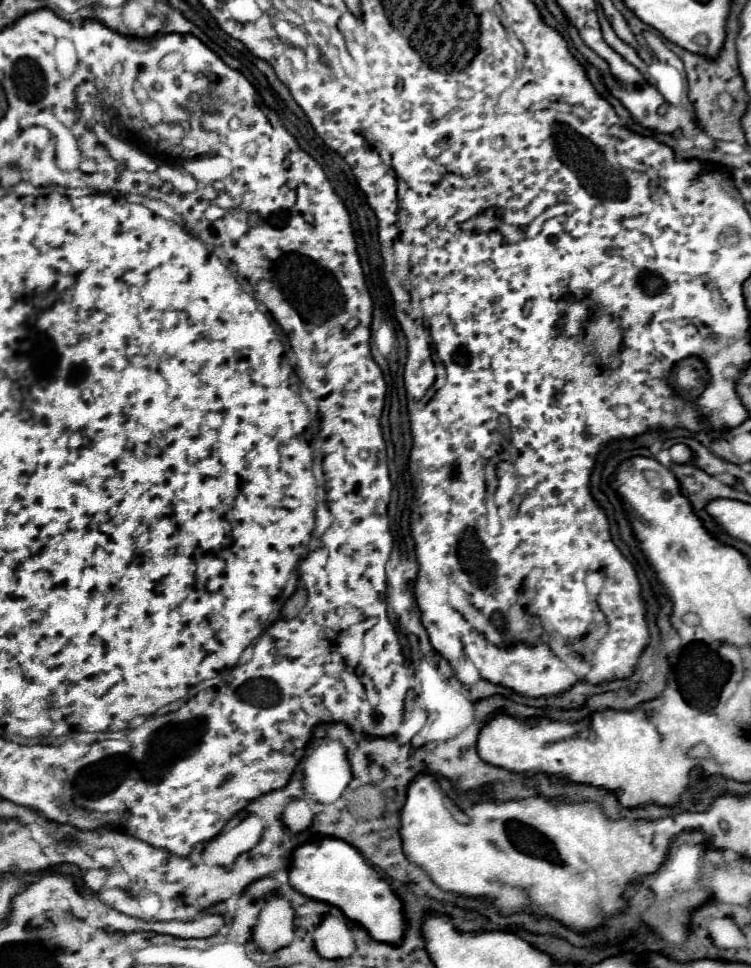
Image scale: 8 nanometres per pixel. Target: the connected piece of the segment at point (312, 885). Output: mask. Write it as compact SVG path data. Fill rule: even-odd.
M318 836L296 846L288 878L290 884L308 898L338 906L350 920L362 924L374 940L400 944L406 928L400 900L392 894L388 882L382 880L382 876L370 868L362 854L348 842L332 836Z

